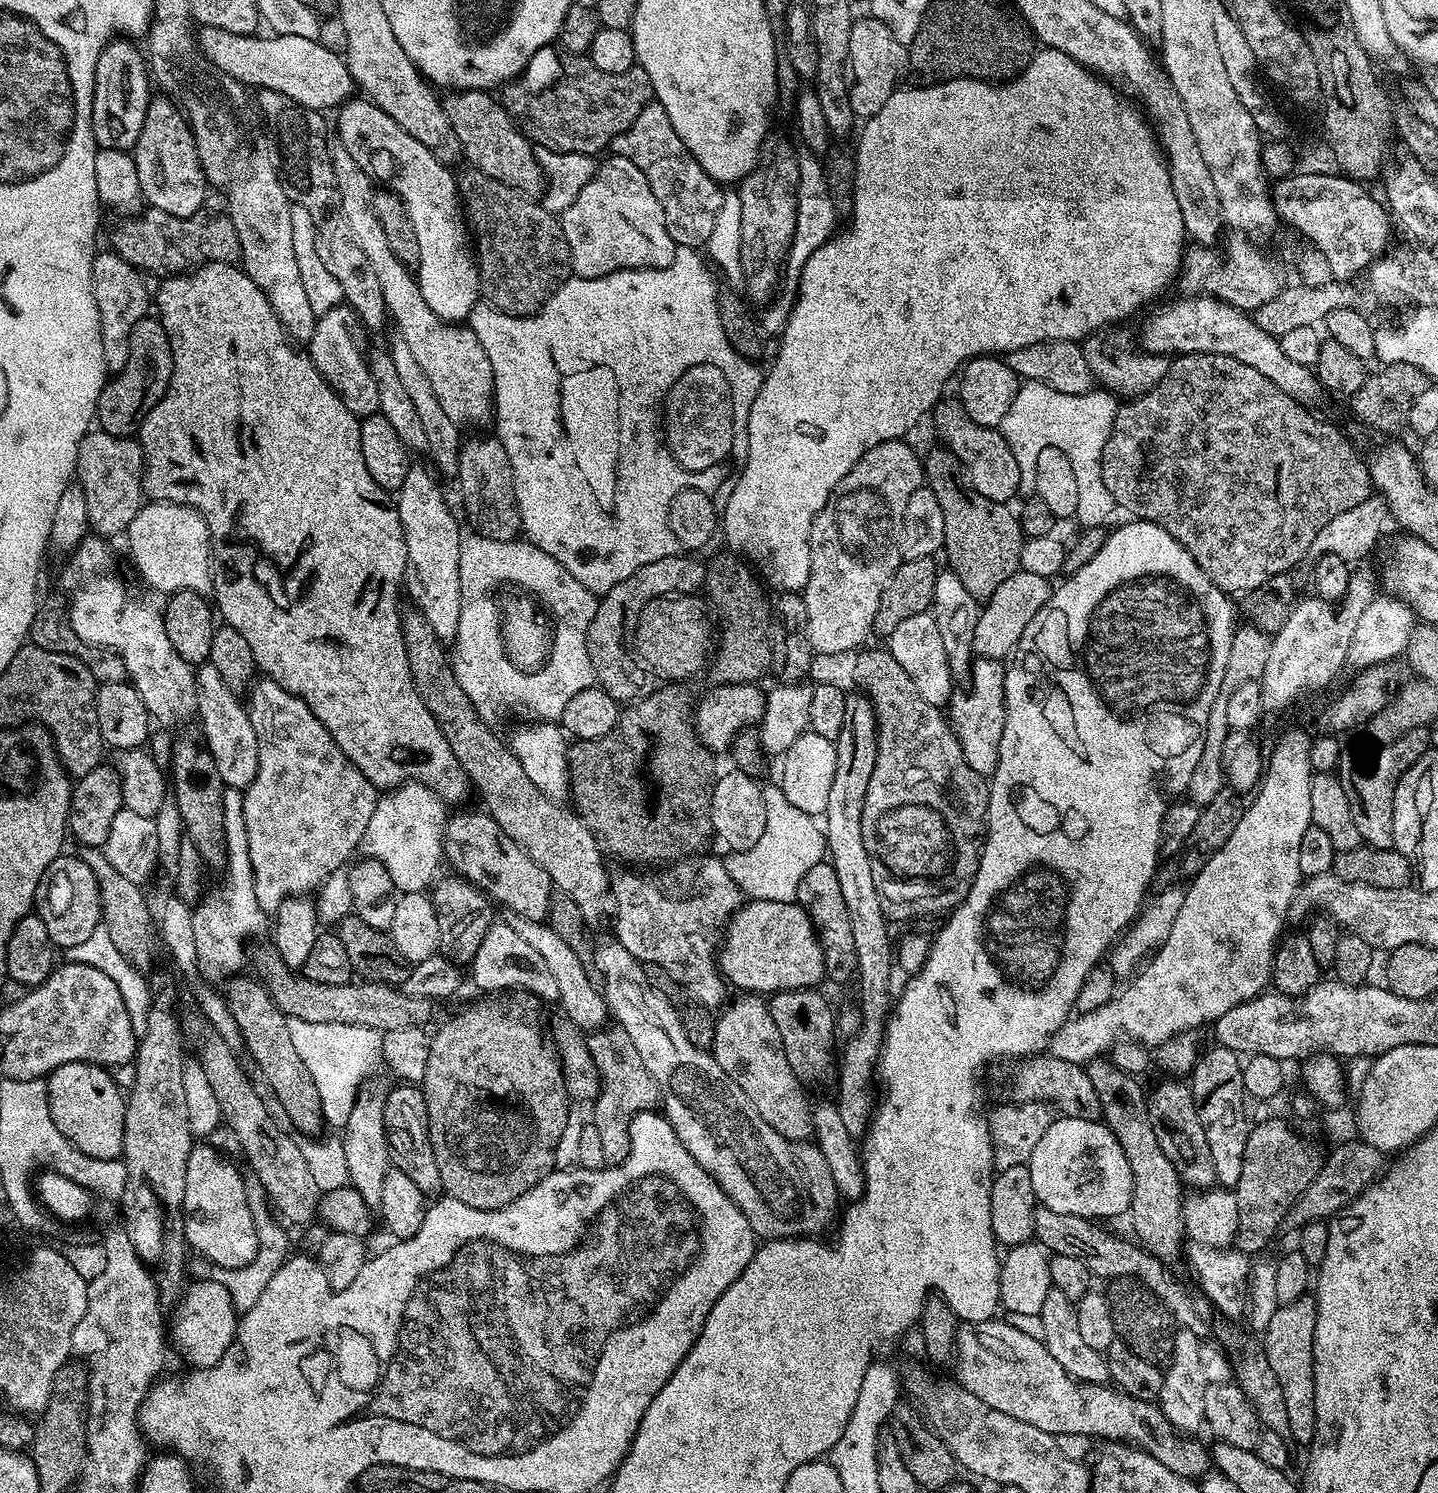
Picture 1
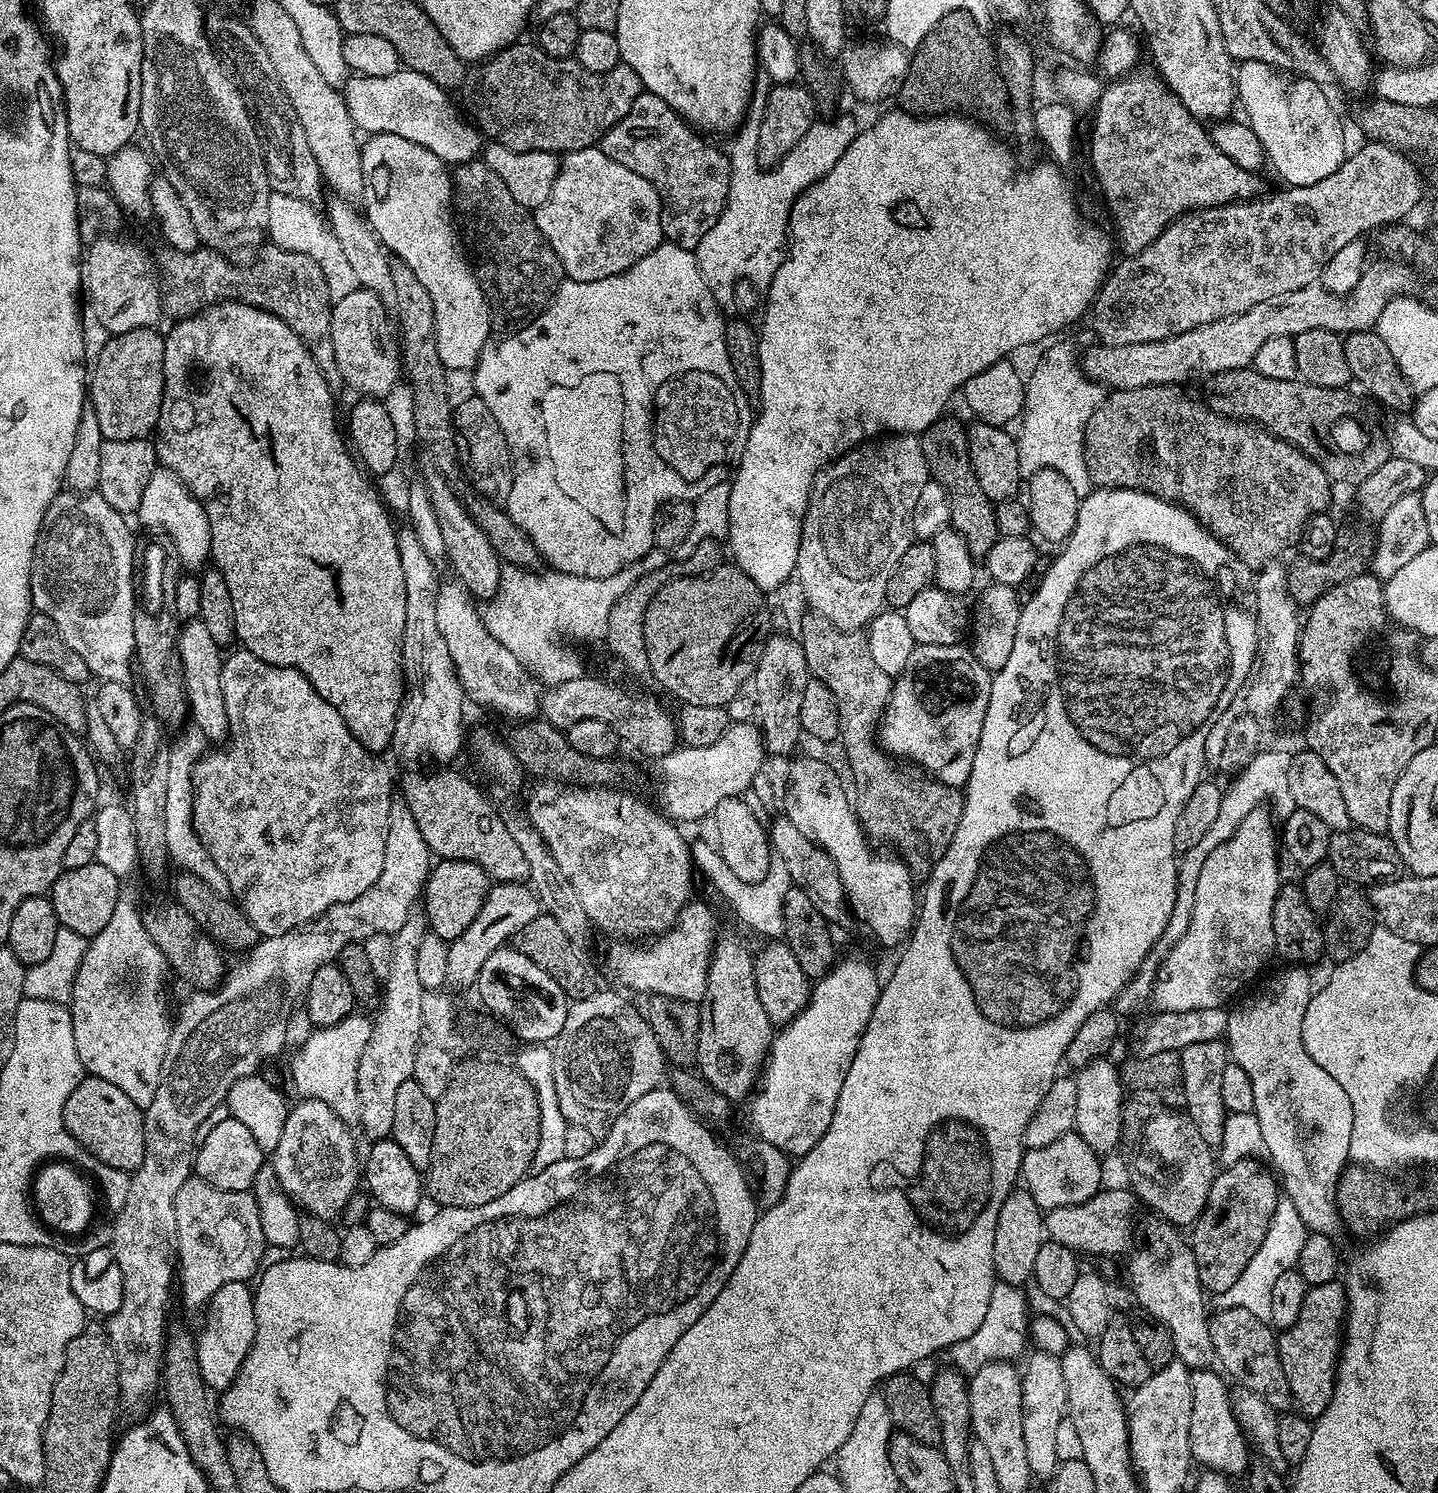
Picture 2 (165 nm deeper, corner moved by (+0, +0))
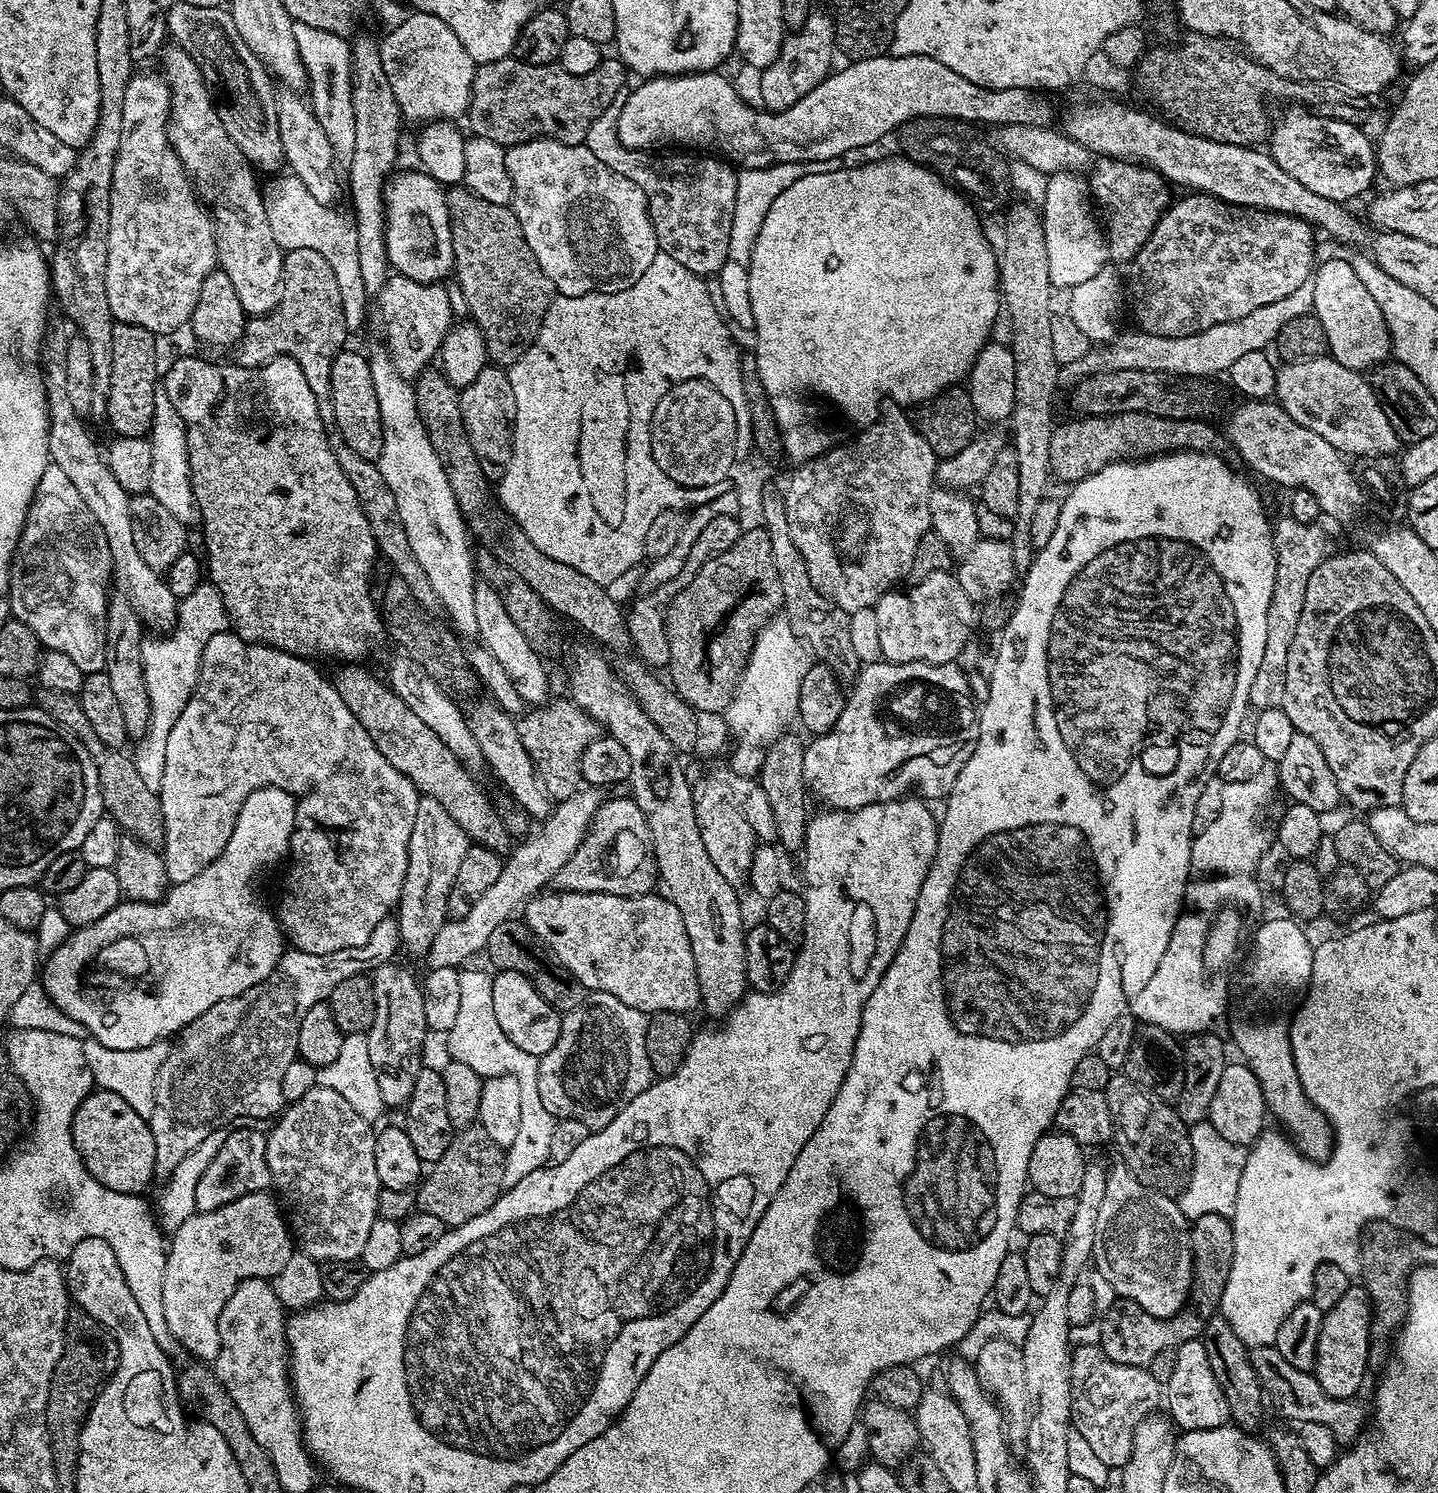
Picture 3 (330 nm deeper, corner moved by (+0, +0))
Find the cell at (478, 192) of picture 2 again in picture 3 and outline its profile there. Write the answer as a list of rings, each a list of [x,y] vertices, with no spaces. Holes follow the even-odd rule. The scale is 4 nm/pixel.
[[[452,186],[444,193],[454,246],[452,271],[471,319],[482,330],[489,361],[505,370],[534,342],[554,289],[542,274],[534,250],[526,246],[522,226],[508,204],[478,198],[469,188]]]

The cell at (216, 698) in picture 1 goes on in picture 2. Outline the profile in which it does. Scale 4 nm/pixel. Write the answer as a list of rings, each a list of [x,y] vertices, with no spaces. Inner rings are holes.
[[[198,618],[187,621],[179,629],[177,644],[191,721],[195,722],[197,728],[208,739],[223,741],[228,734],[229,719],[226,718],[226,706],[222,695],[222,648],[214,642],[206,626]]]

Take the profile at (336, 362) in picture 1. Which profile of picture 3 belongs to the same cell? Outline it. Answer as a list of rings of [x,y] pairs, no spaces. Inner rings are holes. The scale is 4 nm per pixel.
[[[399,274],[389,275],[388,281],[375,297],[380,307],[380,324],[388,339],[386,351],[392,357],[396,372],[406,378],[415,378],[437,359],[440,347],[454,323],[452,300],[443,283],[423,284]]]

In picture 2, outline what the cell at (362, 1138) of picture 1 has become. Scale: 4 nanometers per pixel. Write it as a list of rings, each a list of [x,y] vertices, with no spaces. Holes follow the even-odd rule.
[[[413,914],[408,921],[392,936],[394,946],[394,958],[390,958],[390,970],[382,988],[382,999],[375,1009],[376,1016],[372,1020],[372,1033],[366,1050],[362,1052],[362,1058],[358,1062],[358,1078],[356,1089],[360,1099],[359,1127],[364,1127],[364,1132],[369,1136],[369,1141],[375,1142],[391,1137],[394,1126],[394,1098],[398,1094],[402,1082],[412,1079],[414,1070],[414,1058],[421,1042],[418,1029],[420,1029],[420,987],[422,978],[418,978],[418,946],[426,934],[426,920],[423,915]]]

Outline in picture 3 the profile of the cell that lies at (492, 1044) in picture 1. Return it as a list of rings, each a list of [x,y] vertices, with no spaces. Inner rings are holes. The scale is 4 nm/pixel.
[[[468,1130],[453,1135],[446,1154],[427,1169],[418,1188],[418,1208],[434,1218],[442,1218],[446,1226],[455,1226],[478,1218],[500,1197],[503,1189],[504,1152],[484,1134],[471,1136]]]

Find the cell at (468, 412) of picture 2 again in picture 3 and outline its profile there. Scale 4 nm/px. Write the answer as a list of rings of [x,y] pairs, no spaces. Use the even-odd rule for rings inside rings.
[[[485,366],[482,374],[478,374],[478,378],[474,378],[474,382],[470,382],[470,386],[459,389],[459,394],[460,417],[476,457],[488,466],[491,466],[491,464],[497,464],[497,466],[507,464],[512,453],[512,427],[516,421],[514,389],[510,386],[510,378],[507,371],[499,366]]]

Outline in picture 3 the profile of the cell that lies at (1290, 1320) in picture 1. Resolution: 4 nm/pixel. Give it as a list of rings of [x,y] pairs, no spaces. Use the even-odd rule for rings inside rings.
[[[1350,1286],[1346,1294],[1324,1313],[1318,1334],[1318,1350],[1314,1375],[1318,1386],[1330,1398],[1353,1398],[1364,1384],[1364,1375],[1370,1369],[1368,1349],[1372,1347],[1372,1299],[1363,1286]]]

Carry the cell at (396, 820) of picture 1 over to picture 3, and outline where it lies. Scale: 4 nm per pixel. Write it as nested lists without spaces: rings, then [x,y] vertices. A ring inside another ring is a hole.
[[[389,918],[378,922],[374,934],[370,934],[368,941],[357,948],[343,948],[331,952],[329,956],[306,956],[295,950],[285,951],[269,979],[234,998],[226,998],[210,1006],[206,1014],[187,1024],[169,1047],[166,1062],[162,1062],[154,1082],[154,1110],[147,1121],[154,1134],[157,1173],[172,1172],[182,1158],[196,1152],[199,1144],[210,1139],[223,1124],[231,1125],[235,1116],[253,1116],[256,1120],[275,1117],[286,1104],[282,1094],[282,1077],[286,1075],[290,1062],[298,1058],[298,1030],[302,1026],[302,1018],[306,1018],[306,1010],[327,1001],[338,982],[371,973],[377,964],[389,963],[395,957],[392,955],[401,948],[400,928],[395,919]]]

